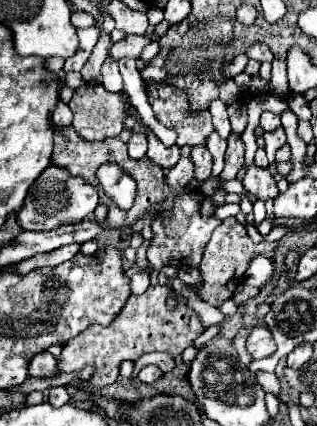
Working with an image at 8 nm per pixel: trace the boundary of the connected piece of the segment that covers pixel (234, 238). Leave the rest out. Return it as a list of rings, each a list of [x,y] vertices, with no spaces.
[[[226,218],[213,231],[210,242],[206,246],[206,252],[204,252],[204,258],[200,264],[200,286],[194,288],[194,292],[204,302],[218,308],[224,300],[232,298],[232,294],[234,294],[236,286],[242,282],[246,268],[252,262],[252,258],[254,256],[266,256],[272,260],[276,256],[276,248],[278,248],[278,242],[268,242],[268,240],[254,244],[248,236],[246,226],[242,222],[238,222],[238,218]]]

